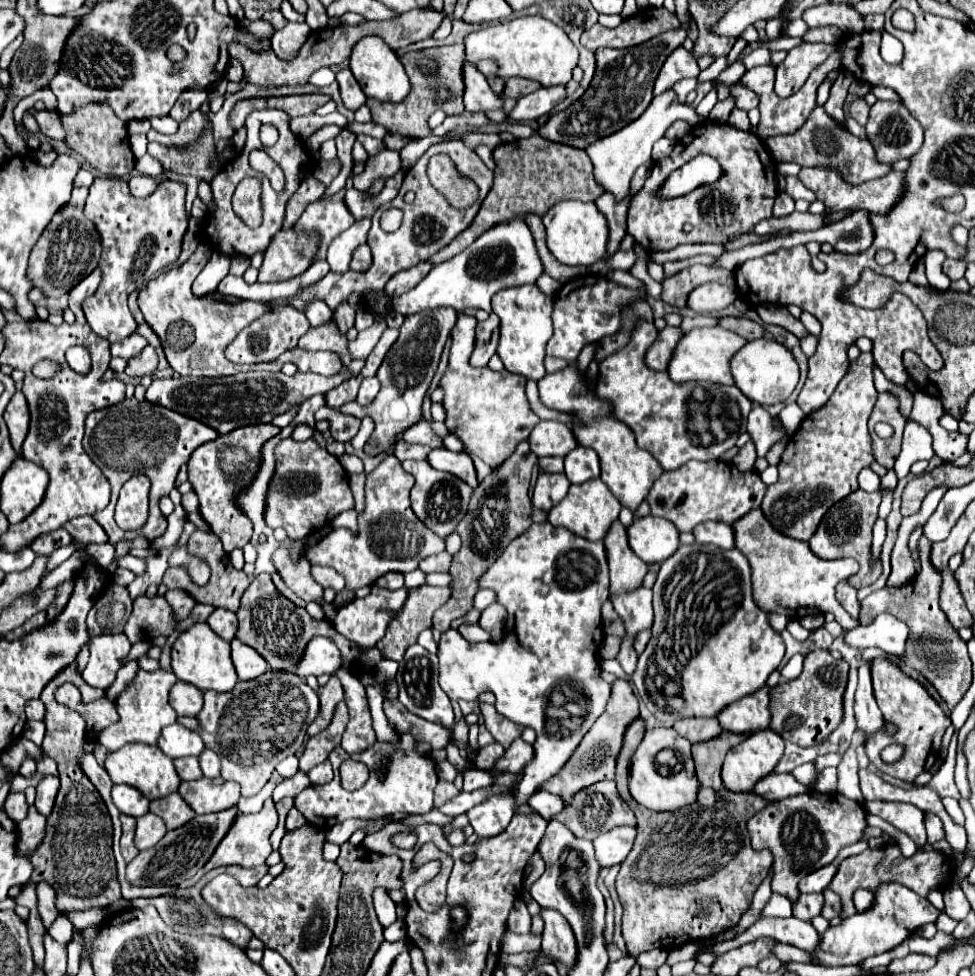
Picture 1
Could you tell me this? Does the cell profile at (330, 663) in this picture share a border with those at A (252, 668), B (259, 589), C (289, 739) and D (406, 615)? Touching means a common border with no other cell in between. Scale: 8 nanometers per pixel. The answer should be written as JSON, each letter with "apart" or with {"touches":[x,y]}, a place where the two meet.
{"A":"apart","B":{"touches":[323,637]},"C":{"touches":[299,676]},"D":"apart"}

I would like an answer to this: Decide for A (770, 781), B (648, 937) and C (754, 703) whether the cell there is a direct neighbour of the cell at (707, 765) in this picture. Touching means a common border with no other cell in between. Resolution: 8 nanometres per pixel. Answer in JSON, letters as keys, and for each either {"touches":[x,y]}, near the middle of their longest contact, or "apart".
{"A":"apart","B":{"touches":[712,788]},"C":{"touches":[735,732]}}

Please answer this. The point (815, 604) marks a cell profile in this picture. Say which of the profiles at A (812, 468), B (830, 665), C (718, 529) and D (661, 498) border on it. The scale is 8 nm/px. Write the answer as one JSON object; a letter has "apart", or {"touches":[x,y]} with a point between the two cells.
{"A":{"touches":[779,530]},"B":"apart","C":{"touches":[733,535]},"D":{"touches":[745,514]}}

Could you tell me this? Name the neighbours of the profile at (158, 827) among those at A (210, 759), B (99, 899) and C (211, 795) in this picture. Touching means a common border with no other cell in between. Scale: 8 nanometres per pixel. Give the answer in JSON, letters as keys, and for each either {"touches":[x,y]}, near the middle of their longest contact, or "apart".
{"A":"apart","B":"apart","C":"apart"}

